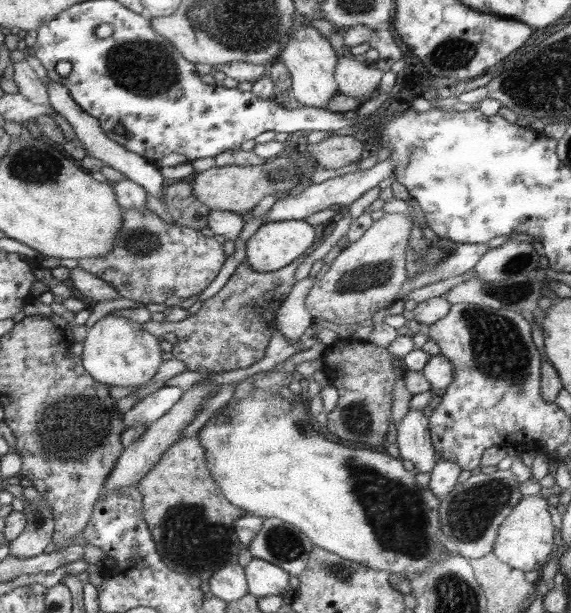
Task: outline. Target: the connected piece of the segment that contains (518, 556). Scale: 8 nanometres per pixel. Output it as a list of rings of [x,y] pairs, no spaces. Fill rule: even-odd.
[[[540,494],[523,496],[501,522],[492,552],[501,562],[527,572],[542,569],[543,563],[549,559],[549,553],[553,551],[553,543],[555,527],[549,515],[549,503]]]

